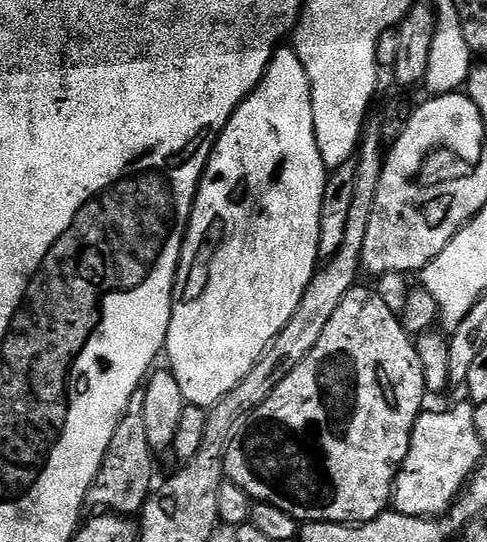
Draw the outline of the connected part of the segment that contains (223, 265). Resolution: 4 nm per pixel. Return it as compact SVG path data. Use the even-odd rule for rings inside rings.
M283 44L275 50L264 76L258 87L249 94L236 108L232 120L222 129L222 135L216 140L214 151L206 165L206 171L198 185L198 195L194 197L194 207L190 213L190 222L186 225L186 238L182 241L182 255L178 261L178 274L174 277L174 303L170 327L164 347L165 357L170 357L168 369L176 376L191 406L213 408L260 360L260 356L274 342L274 337L288 324L288 320L296 312L308 284L314 279L316 267L319 265L318 245L320 244L321 204L324 201L325 186L328 179L328 168L320 154L316 138L316 124L312 114L312 88L308 80L308 72L304 72L304 64L300 64L300 56L293 45Z

